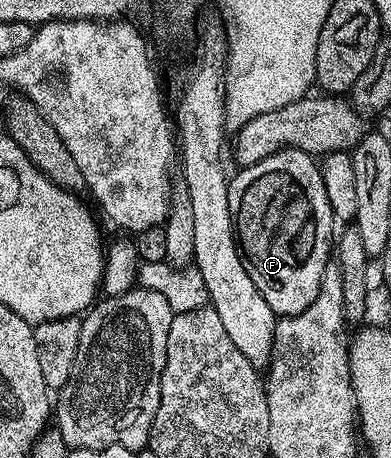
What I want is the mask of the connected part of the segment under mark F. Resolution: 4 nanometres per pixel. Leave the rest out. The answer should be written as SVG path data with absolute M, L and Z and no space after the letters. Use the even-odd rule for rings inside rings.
M283 148L254 166L240 168L237 173L228 185L228 201L246 274L250 274L262 298L266 298L266 306L270 306L277 317L298 315L317 298L327 266L334 256L334 217L330 198L326 198L326 186L322 186L320 165L309 152Z

